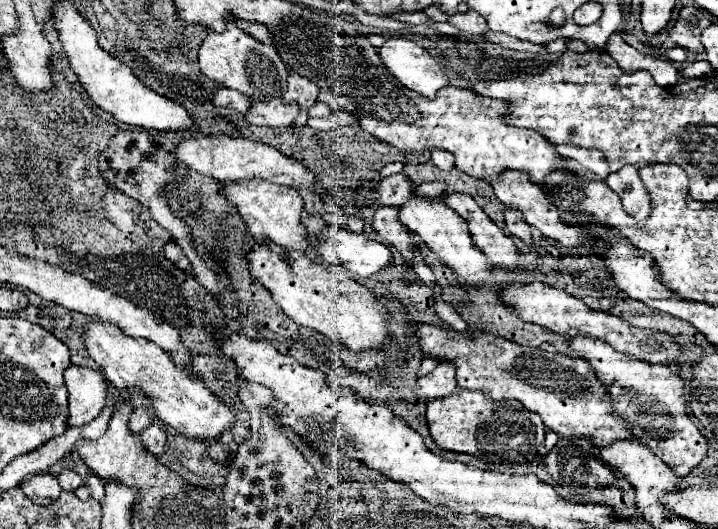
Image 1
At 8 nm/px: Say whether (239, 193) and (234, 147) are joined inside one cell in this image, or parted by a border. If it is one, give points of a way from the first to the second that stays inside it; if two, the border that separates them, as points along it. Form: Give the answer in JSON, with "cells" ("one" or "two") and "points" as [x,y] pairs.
{"cells":"two","points":[[223,185],[262,179],[269,180],[277,185],[295,188],[302,193]]}

